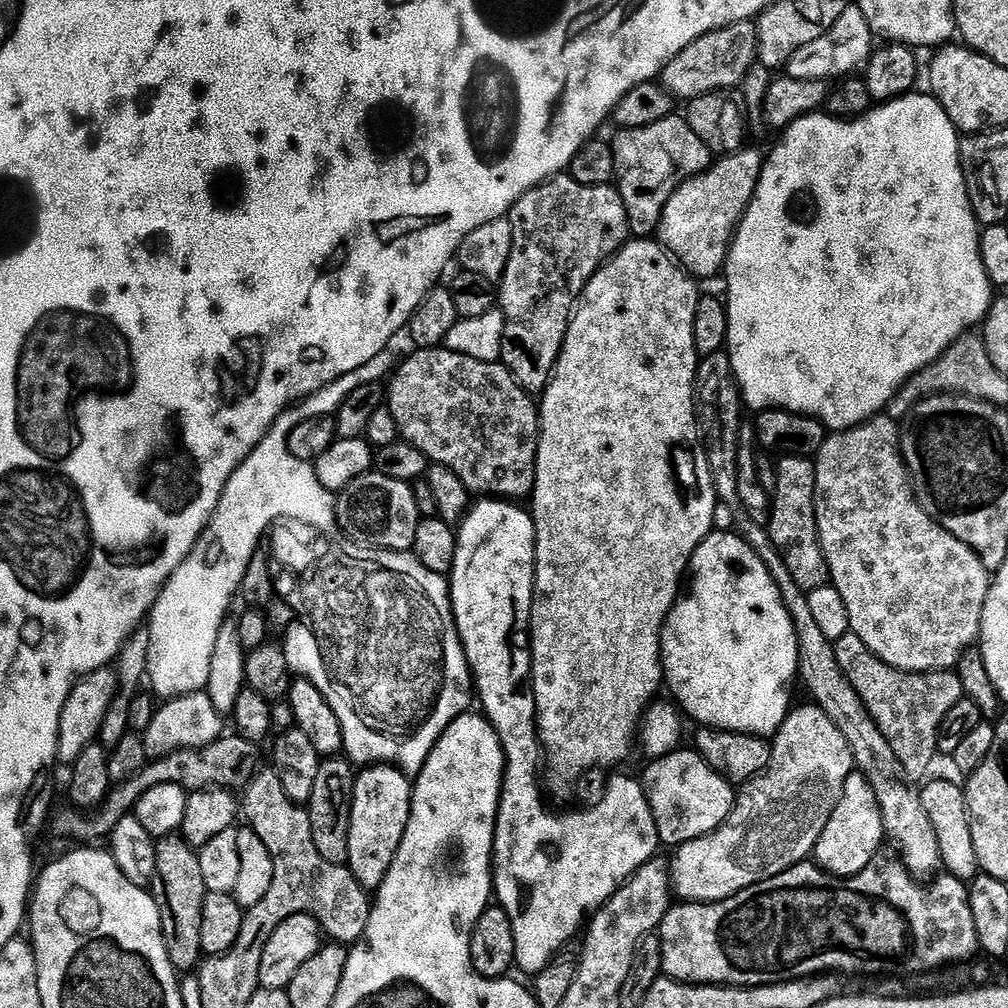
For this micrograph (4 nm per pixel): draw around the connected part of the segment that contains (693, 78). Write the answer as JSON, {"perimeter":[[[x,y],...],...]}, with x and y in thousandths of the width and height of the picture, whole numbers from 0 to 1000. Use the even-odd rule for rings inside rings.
{"perimeter":[[[725,24],[723,28],[713,28],[696,34],[681,50],[677,50],[655,71],[653,83],[668,100],[682,101],[705,91],[717,92],[735,82],[739,72],[746,66],[750,57],[750,34],[738,24]]]}

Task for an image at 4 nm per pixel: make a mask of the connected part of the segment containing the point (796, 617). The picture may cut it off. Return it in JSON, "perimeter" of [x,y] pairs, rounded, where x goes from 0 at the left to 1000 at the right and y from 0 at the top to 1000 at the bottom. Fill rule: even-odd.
{"perimeter":[[[764,538],[757,539],[750,540],[748,547],[766,570],[766,576],[770,578],[774,593],[786,614],[792,635],[793,678],[796,677],[802,682],[803,688],[807,690],[803,691],[810,701],[820,708],[823,716],[827,716],[827,720],[831,720],[831,724],[835,726],[835,732],[839,732],[845,745],[846,759],[857,769],[859,776],[863,778],[863,784],[867,786],[877,816],[877,828],[880,836],[889,840],[888,848],[892,856],[906,870],[924,870],[934,860],[931,829],[927,827],[927,819],[923,819],[923,812],[919,812],[919,806],[915,804],[912,785],[895,769],[894,760],[879,732],[865,715],[855,692],[849,688],[849,682],[842,678],[834,666],[833,659],[829,656],[828,644],[809,618],[808,609],[804,606],[802,588],[794,584],[788,573],[784,573],[784,565],[780,565],[780,558],[776,558],[774,547]]]}

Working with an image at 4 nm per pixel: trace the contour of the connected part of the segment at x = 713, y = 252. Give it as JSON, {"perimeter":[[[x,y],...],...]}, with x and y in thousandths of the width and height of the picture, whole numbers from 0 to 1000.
{"perimeter":[[[745,145],[715,154],[698,171],[678,179],[661,200],[655,213],[653,240],[684,274],[711,273],[717,267],[730,224],[746,199],[759,158],[757,150]]]}

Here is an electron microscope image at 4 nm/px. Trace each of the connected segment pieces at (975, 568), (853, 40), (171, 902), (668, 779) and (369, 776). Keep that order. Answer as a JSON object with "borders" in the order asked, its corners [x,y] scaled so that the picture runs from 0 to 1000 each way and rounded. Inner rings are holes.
{"borders":[[[[874,411],[865,414],[857,421],[818,432],[815,442],[809,450],[808,459],[810,462],[810,526],[813,542],[817,547],[824,582],[829,583],[831,589],[835,591],[835,597],[839,599],[843,626],[853,633],[871,654],[892,666],[938,667],[947,664],[956,648],[971,636],[974,605],[978,601],[982,582],[982,568],[978,565],[978,562],[974,562],[970,550],[962,546],[962,542],[946,534],[938,524],[932,524],[909,497],[897,454],[893,450],[890,418]]],[[[846,6],[831,18],[831,22],[827,22],[827,26],[823,26],[823,30],[819,30],[819,34],[815,34],[815,38],[808,38],[808,42],[796,46],[796,50],[788,50],[788,54],[784,54],[780,74],[796,81],[829,81],[844,76],[848,67],[856,68],[866,50],[867,37],[863,26],[855,18],[855,12]]],[[[182,828],[158,830],[155,836],[155,854],[149,874],[149,884],[157,899],[159,918],[167,949],[176,965],[187,966],[199,955],[198,915],[204,882],[200,875],[198,853],[191,838]]],[[[672,744],[663,746],[659,750],[650,751],[646,755],[647,759],[640,764],[639,770],[637,769],[639,791],[643,793],[643,799],[649,812],[649,819],[655,828],[655,836],[659,839],[662,839],[662,837],[674,839],[685,835],[688,831],[703,829],[708,822],[716,819],[716,815],[720,815],[720,812],[726,807],[726,801],[730,799],[732,786],[727,779],[722,777],[722,773],[708,765],[694,751],[693,746],[689,744],[679,745]]],[[[385,756],[356,763],[349,785],[343,860],[362,883],[376,881],[389,858],[399,827],[408,812],[409,780],[410,775],[396,761]]]]}

